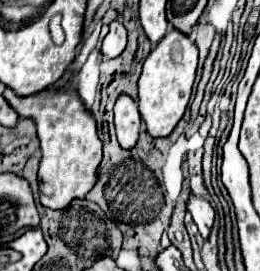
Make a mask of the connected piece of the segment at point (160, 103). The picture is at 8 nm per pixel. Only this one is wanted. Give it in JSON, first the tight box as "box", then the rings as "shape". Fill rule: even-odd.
{"box":[139,30,197,136],"shape":[[[171,30],[165,34],[159,44],[151,50],[143,64],[143,72],[139,76],[139,112],[147,124],[147,132],[151,136],[169,136],[171,130],[177,126],[185,108],[189,104],[195,70],[197,70],[197,44],[189,40],[187,34],[179,30]]]}

